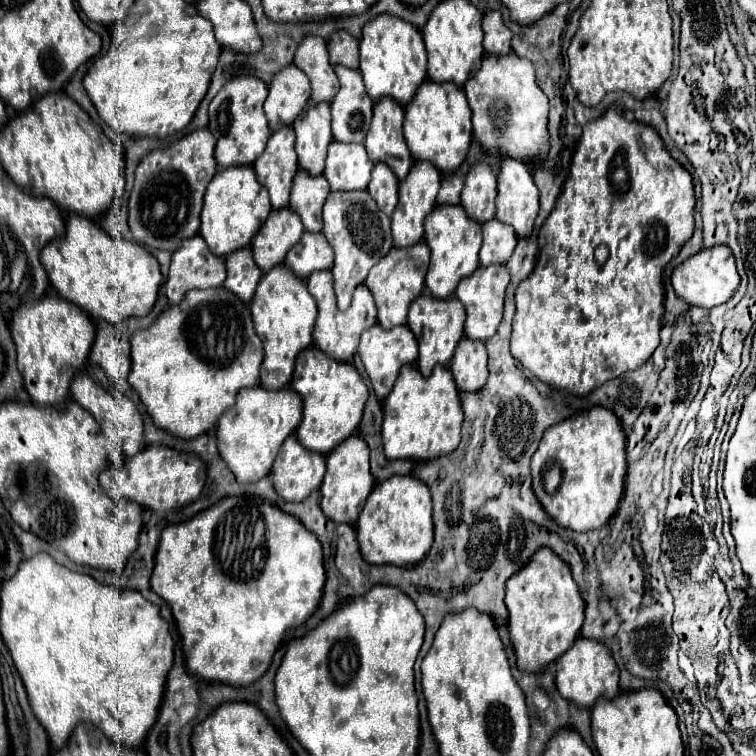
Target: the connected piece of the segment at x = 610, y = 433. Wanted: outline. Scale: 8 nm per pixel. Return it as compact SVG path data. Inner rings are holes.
M594 406L592 410L574 414L546 430L542 436L542 442L538 450L532 456L532 490L538 498L538 502L544 506L546 514L554 518L560 526L572 528L574 532L590 532L596 528L602 528L618 508L618 502L624 492L624 478L626 478L626 436L622 432L622 424L618 422L616 414L610 412L604 406ZM548 466L558 466L560 470L560 484L548 492L544 484L544 476L548 472Z

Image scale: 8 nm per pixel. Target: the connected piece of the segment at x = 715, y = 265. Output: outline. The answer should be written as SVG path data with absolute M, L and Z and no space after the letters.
M728 246L702 248L698 254L684 260L672 272L672 286L676 296L688 302L690 306L698 306L698 308L714 308L728 302L736 292L738 284L740 284L740 276L736 272L734 254Z

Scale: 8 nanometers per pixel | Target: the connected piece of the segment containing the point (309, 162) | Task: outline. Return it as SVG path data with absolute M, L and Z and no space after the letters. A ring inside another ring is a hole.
M308 100L292 126L296 132L296 154L300 166L310 174L322 174L326 148L332 140L330 104Z

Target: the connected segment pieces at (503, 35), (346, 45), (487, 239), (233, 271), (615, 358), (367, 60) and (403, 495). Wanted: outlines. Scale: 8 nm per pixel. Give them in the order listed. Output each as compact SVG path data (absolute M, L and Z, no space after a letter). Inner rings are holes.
M498 10L484 14L482 28L484 28L484 52L486 54L510 54L512 32L504 24L502 14Z
M338 30L328 38L330 64L342 64L348 68L358 68L358 40L346 30Z
M488 220L482 224L482 248L480 248L480 266L490 266L494 262L504 264L516 246L516 234L512 226L506 226L500 220Z
M240 248L226 256L226 280L224 288L234 292L242 302L250 302L260 280L260 268L252 260L250 248Z
M620 104L610 106L598 120L586 124L586 130L582 132L582 136L576 144L576 152L574 152L574 158L570 162L570 170L568 170L568 178L564 182L562 194L558 196L554 210L550 212L550 216L544 220L544 224L540 228L540 234L538 234L540 252L538 252L536 268L516 290L516 316L514 316L514 328L512 328L512 356L526 370L530 370L536 378L540 378L542 382L556 386L558 390L574 394L574 396L588 396L594 388L602 386L610 378L616 378L618 374L624 374L628 370L636 370L638 366L642 366L660 344L658 332L660 332L662 314L664 314L662 272L664 272L666 264L680 252L680 248L694 234L694 204L696 204L696 198L694 198L692 176L678 162L674 162L674 158L668 154L660 134L652 126L640 124L636 120L628 122L624 118L624 110ZM600 244L608 246L608 250L610 250L610 256L604 264L598 264L594 258L594 250Z
M380 14L370 20L362 28L360 72L372 100L392 96L396 102L406 106L416 88L426 80L426 48L420 30L394 14Z
M394 476L370 492L356 522L360 554L368 564L418 564L432 546L432 502L428 486L414 476Z

